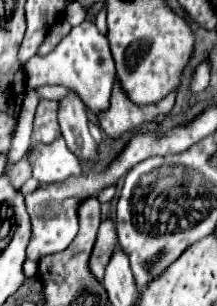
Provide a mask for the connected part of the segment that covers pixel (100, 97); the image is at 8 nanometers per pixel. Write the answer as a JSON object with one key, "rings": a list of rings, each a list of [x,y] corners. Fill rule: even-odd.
{"rings":[[[84,21],[78,27],[72,27],[72,31],[46,57],[34,55],[26,63],[26,85],[30,85],[32,89],[40,85],[68,85],[76,89],[82,101],[86,103],[86,107],[94,109],[96,113],[108,107],[114,79],[116,79],[116,71],[114,71],[114,59],[110,55],[108,41],[98,33],[92,21]]]}

